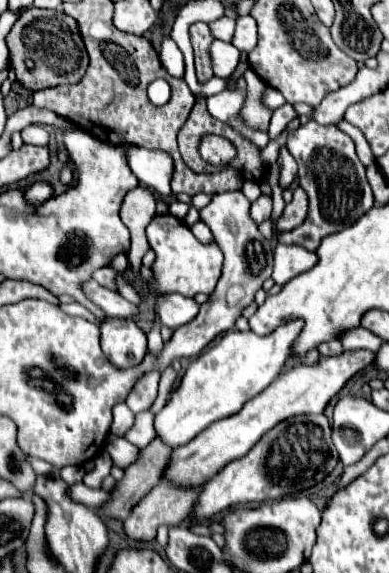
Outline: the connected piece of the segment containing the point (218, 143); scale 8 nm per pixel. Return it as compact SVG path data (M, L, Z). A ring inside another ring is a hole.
M206 136L202 140L202 158L212 166L226 166L236 156L236 148L228 144L228 140L220 140L220 136Z

